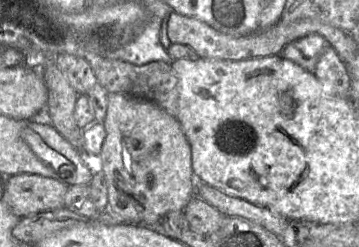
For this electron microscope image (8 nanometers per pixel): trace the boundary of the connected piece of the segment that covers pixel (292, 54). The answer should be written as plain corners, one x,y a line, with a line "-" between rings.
311,33
288,43
280,55
314,73
319,57
327,45
330,44
324,37

